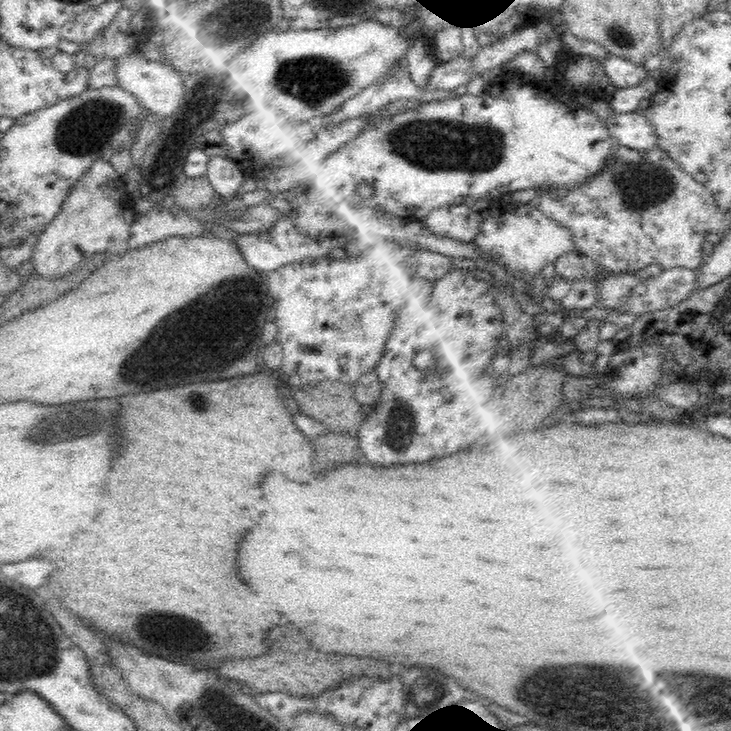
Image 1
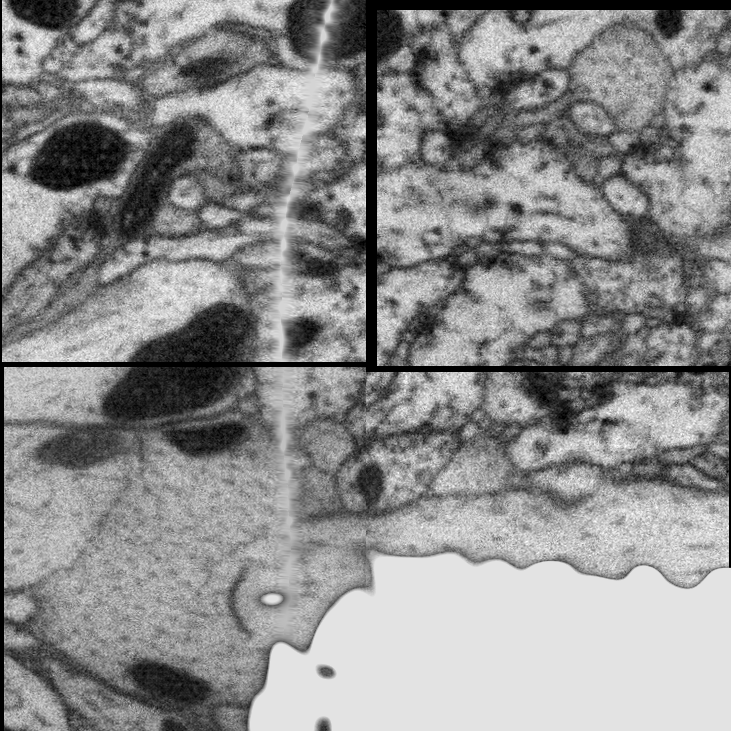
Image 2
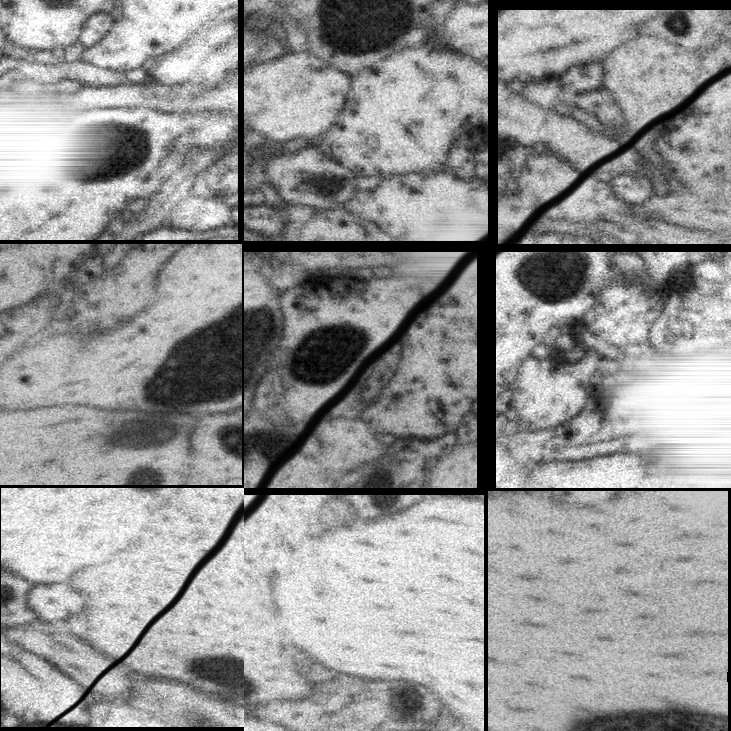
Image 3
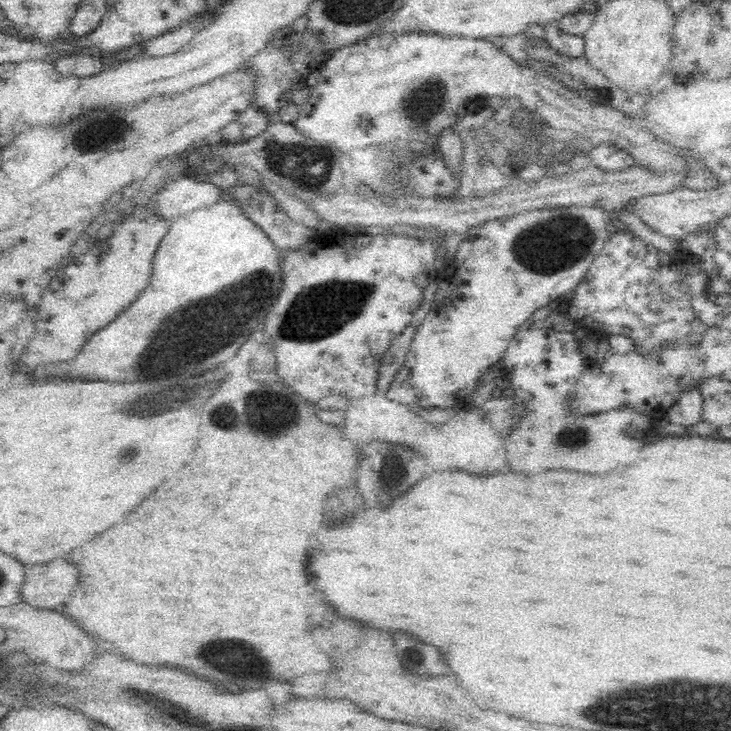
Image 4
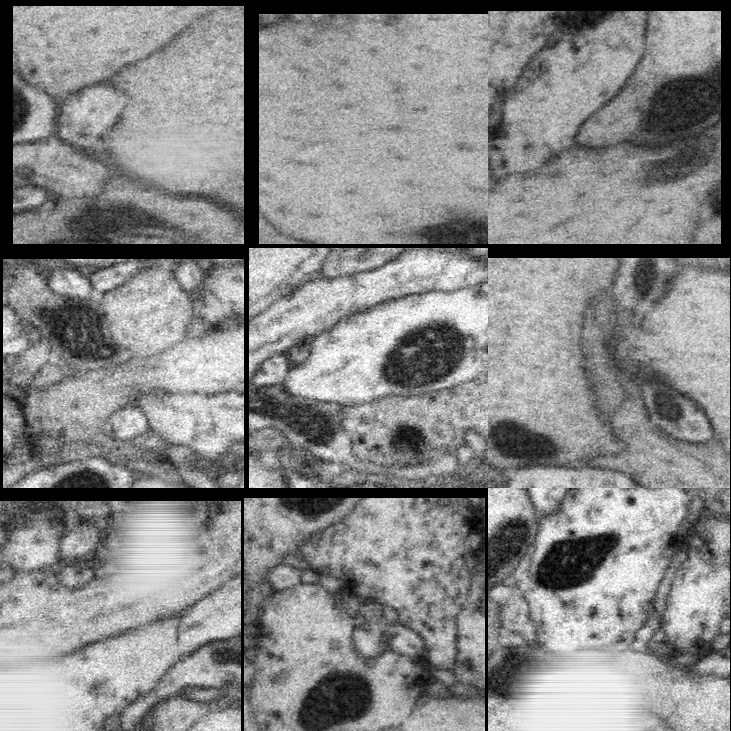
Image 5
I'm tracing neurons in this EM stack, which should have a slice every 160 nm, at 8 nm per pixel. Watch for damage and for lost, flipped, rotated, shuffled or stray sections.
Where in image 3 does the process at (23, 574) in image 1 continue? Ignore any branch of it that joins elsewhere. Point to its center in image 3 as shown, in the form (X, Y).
(52, 603)

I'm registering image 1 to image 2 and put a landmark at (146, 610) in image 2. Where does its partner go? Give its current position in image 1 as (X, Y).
(176, 577)

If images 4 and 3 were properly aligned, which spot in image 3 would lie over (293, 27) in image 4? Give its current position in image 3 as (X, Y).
(301, 51)

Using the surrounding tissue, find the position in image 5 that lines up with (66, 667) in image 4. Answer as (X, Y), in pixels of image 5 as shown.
(98, 198)

